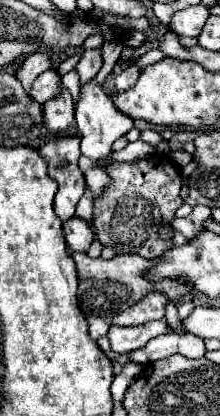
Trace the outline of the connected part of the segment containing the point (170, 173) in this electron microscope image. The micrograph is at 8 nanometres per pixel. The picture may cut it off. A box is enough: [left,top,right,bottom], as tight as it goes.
[92,154,186,258]

